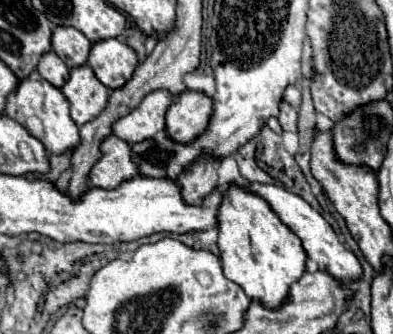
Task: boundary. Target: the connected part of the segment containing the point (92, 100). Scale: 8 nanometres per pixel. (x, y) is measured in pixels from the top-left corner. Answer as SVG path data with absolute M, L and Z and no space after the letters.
M88 64L70 70L62 94L70 102L70 116L76 124L86 124L94 120L106 106L110 90L96 78Z

